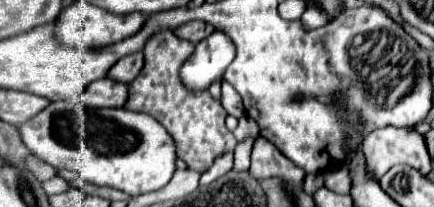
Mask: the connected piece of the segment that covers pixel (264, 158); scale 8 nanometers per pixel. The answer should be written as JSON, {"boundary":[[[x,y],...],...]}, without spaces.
{"boundary":[[[259,136],[251,154],[251,174],[259,180],[281,178],[291,186],[301,186],[307,172],[287,160],[267,138]]]}

